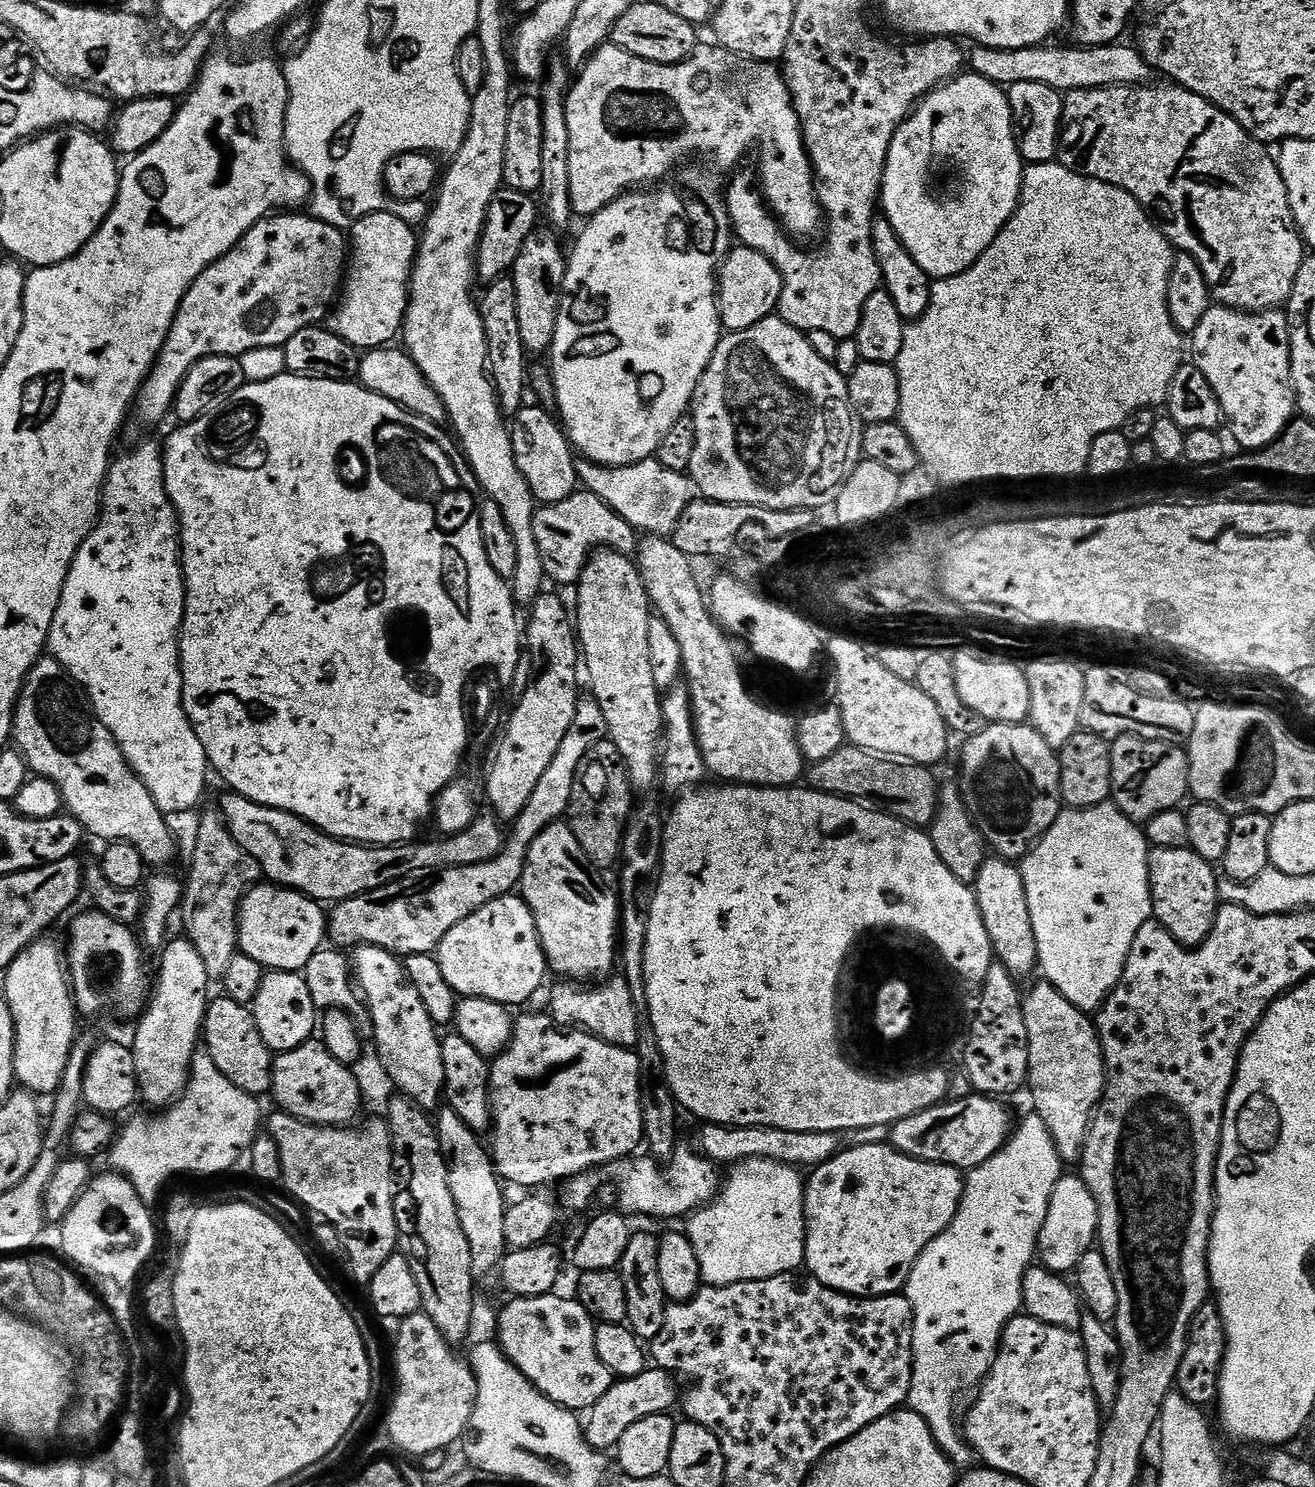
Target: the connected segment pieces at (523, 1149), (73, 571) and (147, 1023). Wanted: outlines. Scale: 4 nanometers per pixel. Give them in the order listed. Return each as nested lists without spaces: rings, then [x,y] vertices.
[[[543,1011],[532,1012],[515,1021],[512,1030],[512,1041],[508,1048],[495,1057],[490,1064],[490,1075],[492,1077],[492,1126],[490,1137],[490,1151],[492,1160],[496,1163],[496,1171],[500,1173],[505,1181],[513,1180],[521,1184],[524,1190],[536,1190],[539,1184],[552,1184],[555,1180],[567,1182],[571,1176],[577,1176],[583,1172],[603,1169],[611,1166],[618,1160],[633,1155],[636,1147],[641,1147],[644,1139],[644,1127],[642,1126],[642,1098],[640,1097],[640,1067],[635,1051],[630,1048],[619,1048],[613,1044],[607,1044],[602,1038],[592,1036],[583,1030],[561,1030],[551,1015]]]
[[[148,440],[137,446],[133,452],[125,456],[117,455],[108,466],[108,476],[104,479],[104,491],[100,493],[100,518],[96,527],[76,552],[74,562],[68,571],[68,577],[62,590],[62,598],[58,602],[58,610],[54,614],[54,622],[50,626],[48,648],[51,659],[56,660],[68,671],[69,676],[80,685],[87,703],[96,719],[110,730],[110,734],[120,745],[122,754],[128,759],[128,765],[136,771],[136,775],[150,790],[158,810],[169,818],[175,818],[179,812],[188,812],[204,796],[204,783],[210,776],[208,755],[198,742],[198,734],[192,729],[188,715],[184,709],[184,675],[180,669],[180,630],[184,627],[184,569],[182,567],[182,553],[180,551],[180,526],[176,508],[166,490],[164,477],[164,450],[159,443]]]
[[[172,938],[163,945],[160,956],[160,973],[155,973],[154,987],[150,999],[142,1013],[142,1021],[136,1028],[136,1037],[130,1040],[130,1047],[136,1063],[136,1077],[140,1083],[139,1095],[156,1110],[171,1105],[183,1093],[188,1085],[188,1076],[192,1073],[192,1059],[196,1057],[202,1044],[204,1015],[210,1003],[208,983],[210,977],[206,970],[206,962],[202,962],[202,954],[186,938]]]

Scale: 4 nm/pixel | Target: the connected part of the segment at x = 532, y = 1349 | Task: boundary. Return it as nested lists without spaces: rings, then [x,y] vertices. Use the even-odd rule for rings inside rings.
[[[561,1294],[535,1296],[534,1298],[512,1298],[500,1312],[500,1349],[506,1358],[531,1382],[546,1398],[569,1410],[589,1410],[614,1383],[614,1377],[606,1366],[602,1366],[602,1358],[594,1350],[594,1334],[597,1321],[580,1305],[579,1299],[567,1300]]]

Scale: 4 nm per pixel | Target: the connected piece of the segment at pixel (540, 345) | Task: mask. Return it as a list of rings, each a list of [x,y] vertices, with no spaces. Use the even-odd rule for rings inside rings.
[[[536,227],[530,238],[526,238],[526,243],[522,246],[522,254],[518,254],[510,273],[510,278],[514,282],[514,294],[518,294],[518,330],[522,334],[525,353],[528,354],[547,353],[554,342],[554,330],[560,313],[560,297],[564,295],[564,279],[568,269],[566,248],[560,245],[560,240],[555,235],[559,236],[551,227]]]

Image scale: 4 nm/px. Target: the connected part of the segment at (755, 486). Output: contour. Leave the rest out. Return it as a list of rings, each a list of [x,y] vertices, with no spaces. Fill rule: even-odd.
[[[773,314],[766,317],[762,322],[758,322],[754,326],[750,326],[746,330],[741,332],[728,332],[727,334],[721,335],[720,344],[714,350],[714,354],[710,358],[710,362],[706,366],[706,370],[702,374],[702,378],[698,382],[696,387],[696,394],[692,398],[692,407],[690,409],[690,415],[694,422],[694,430],[696,431],[696,441],[694,442],[694,458],[690,458],[690,466],[688,472],[690,473],[690,479],[698,489],[699,495],[706,500],[716,500],[720,504],[749,504],[755,508],[807,508],[809,510],[821,510],[827,506],[835,505],[836,495],[840,492],[840,485],[848,479],[849,474],[852,473],[852,469],[860,463],[862,459],[862,453],[860,451],[860,434],[861,429],[856,428],[858,425],[857,417],[854,415],[852,410],[852,404],[848,400],[848,381],[842,375],[842,373],[836,368],[835,363],[831,360],[823,360],[818,358],[818,350],[814,350],[814,346],[810,346],[807,335],[801,332],[799,328],[790,326],[790,322],[786,322],[780,317],[779,314]]]

